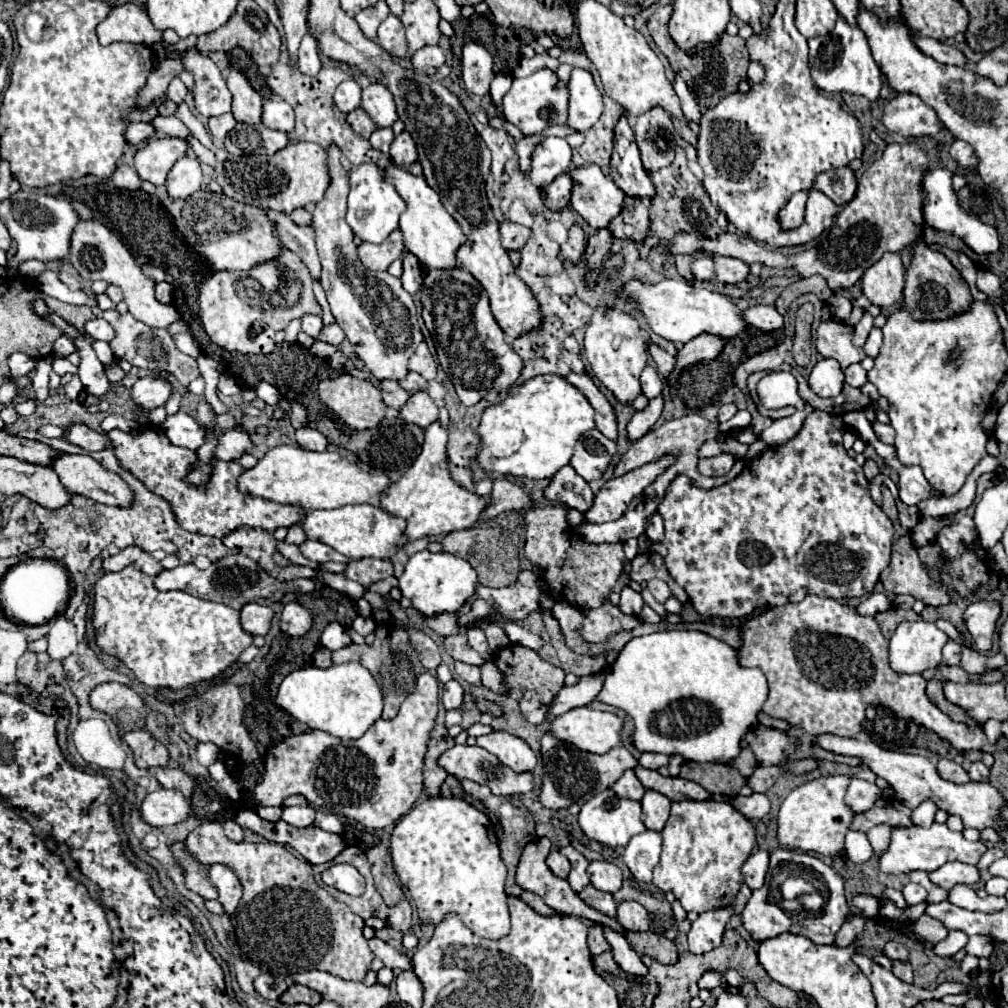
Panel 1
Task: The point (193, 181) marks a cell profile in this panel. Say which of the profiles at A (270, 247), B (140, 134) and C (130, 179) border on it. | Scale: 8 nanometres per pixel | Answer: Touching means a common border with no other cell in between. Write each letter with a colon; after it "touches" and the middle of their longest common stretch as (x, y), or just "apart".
A: touches (189, 195)
B: apart
C: apart

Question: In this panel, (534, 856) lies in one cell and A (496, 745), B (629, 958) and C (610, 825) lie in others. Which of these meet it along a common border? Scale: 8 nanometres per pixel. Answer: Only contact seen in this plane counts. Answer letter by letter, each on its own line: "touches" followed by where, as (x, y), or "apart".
A: apart
B: touches (611, 928)
C: apart

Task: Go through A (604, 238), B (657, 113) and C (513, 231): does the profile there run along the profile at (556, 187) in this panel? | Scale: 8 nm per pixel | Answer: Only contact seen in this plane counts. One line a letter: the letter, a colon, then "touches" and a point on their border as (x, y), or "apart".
A: apart
B: apart
C: apart

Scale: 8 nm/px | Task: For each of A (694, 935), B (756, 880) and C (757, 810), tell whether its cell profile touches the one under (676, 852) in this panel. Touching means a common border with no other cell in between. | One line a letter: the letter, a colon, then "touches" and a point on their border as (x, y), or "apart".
A: touches (715, 909)
B: touches (741, 868)
C: touches (740, 812)

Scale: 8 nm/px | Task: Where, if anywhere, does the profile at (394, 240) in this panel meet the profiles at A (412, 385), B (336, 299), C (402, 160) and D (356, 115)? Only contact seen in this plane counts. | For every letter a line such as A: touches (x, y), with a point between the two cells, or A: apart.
A: apart
B: touches (364, 265)
C: apart
D: apart

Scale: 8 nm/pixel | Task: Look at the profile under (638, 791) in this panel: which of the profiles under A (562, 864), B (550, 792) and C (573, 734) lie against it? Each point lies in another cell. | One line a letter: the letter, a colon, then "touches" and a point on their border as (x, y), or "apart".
A: apart
B: touches (620, 776)
C: apart

